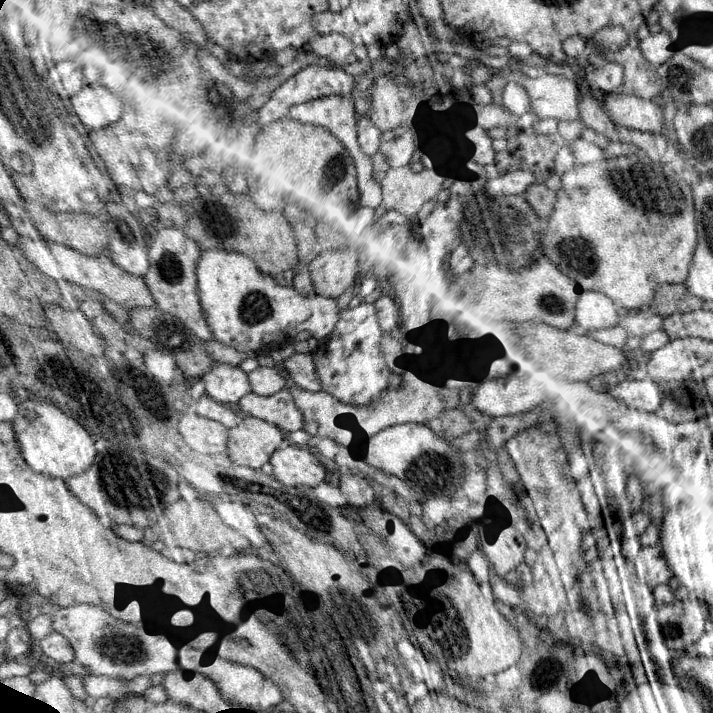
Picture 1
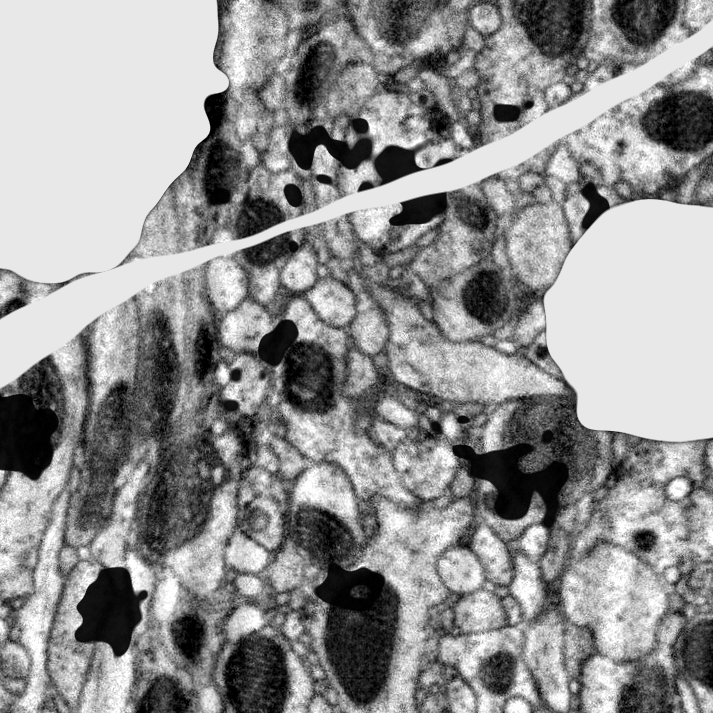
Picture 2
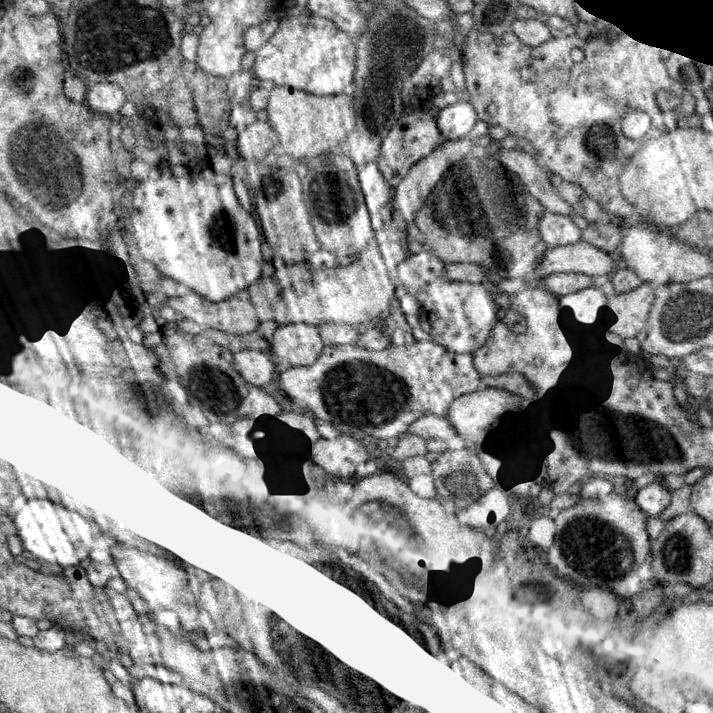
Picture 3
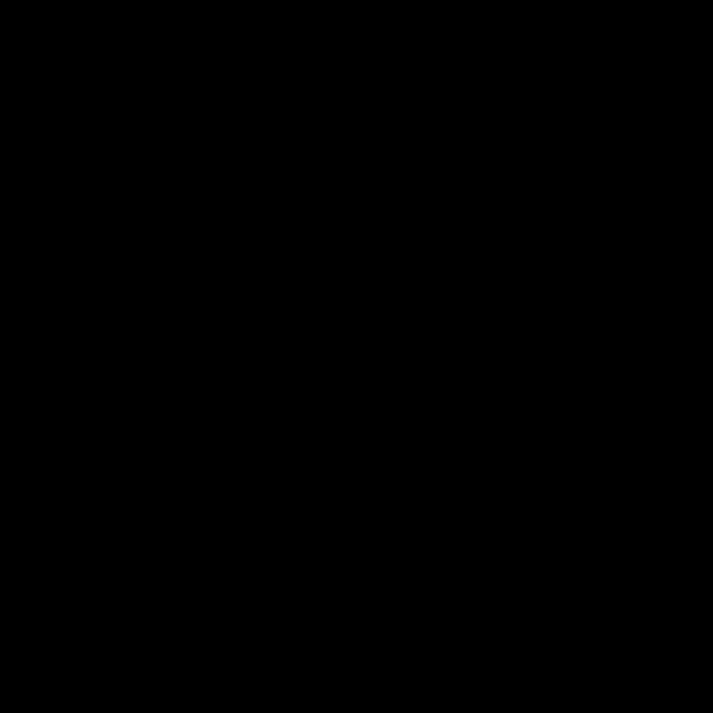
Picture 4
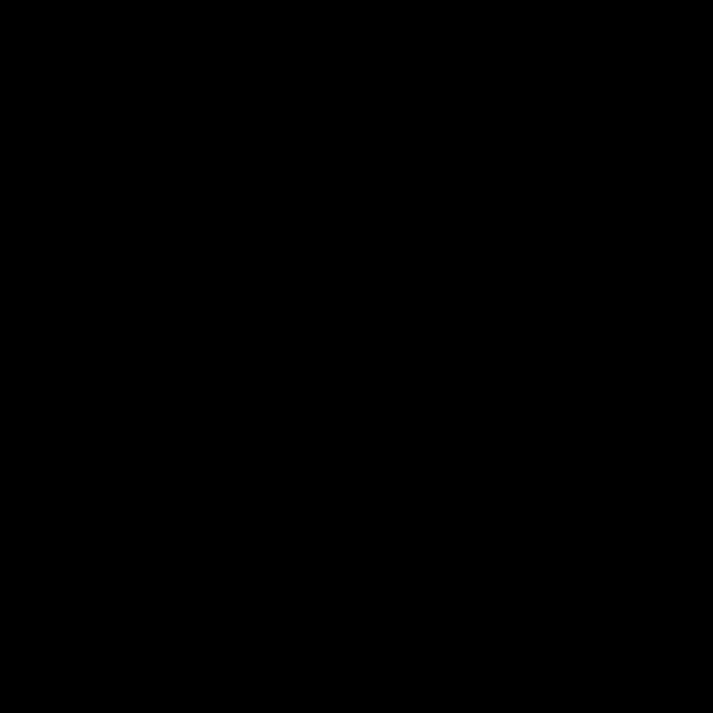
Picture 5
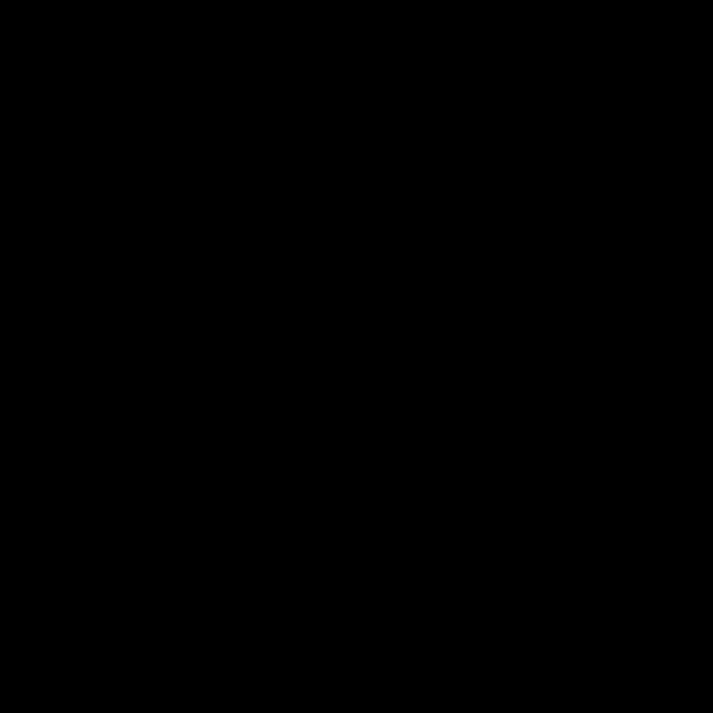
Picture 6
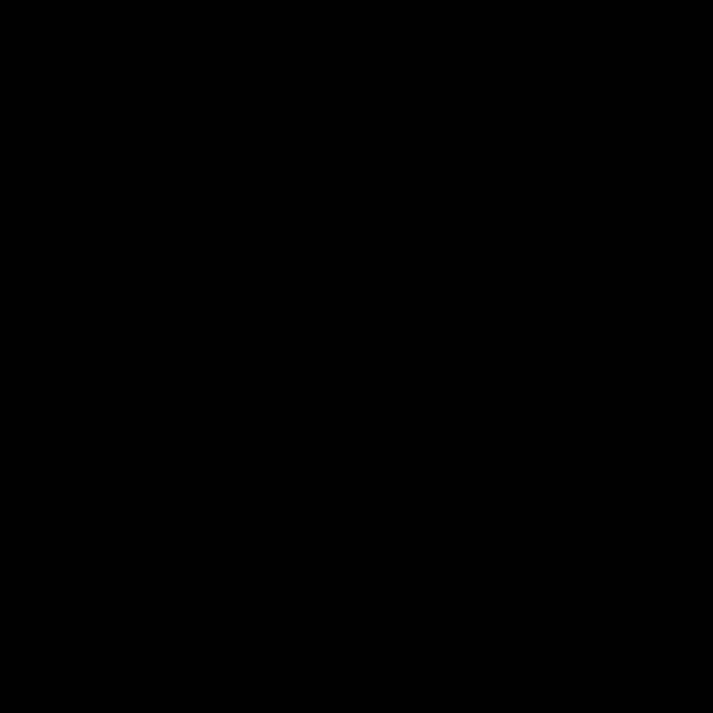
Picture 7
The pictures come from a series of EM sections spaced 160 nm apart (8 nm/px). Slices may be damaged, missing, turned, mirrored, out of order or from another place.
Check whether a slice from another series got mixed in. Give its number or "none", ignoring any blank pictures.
none

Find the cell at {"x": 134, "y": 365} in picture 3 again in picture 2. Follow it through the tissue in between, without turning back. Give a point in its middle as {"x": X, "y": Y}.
{"x": 254, "y": 122}

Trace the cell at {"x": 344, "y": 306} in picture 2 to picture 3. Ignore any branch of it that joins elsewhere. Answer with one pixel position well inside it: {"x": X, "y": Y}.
{"x": 297, "y": 344}

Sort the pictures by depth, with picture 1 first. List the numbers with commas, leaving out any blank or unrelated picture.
1, 2, 3

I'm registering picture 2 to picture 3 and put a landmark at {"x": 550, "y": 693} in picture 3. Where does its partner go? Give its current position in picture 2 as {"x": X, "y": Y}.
{"x": 106, "y": 663}

